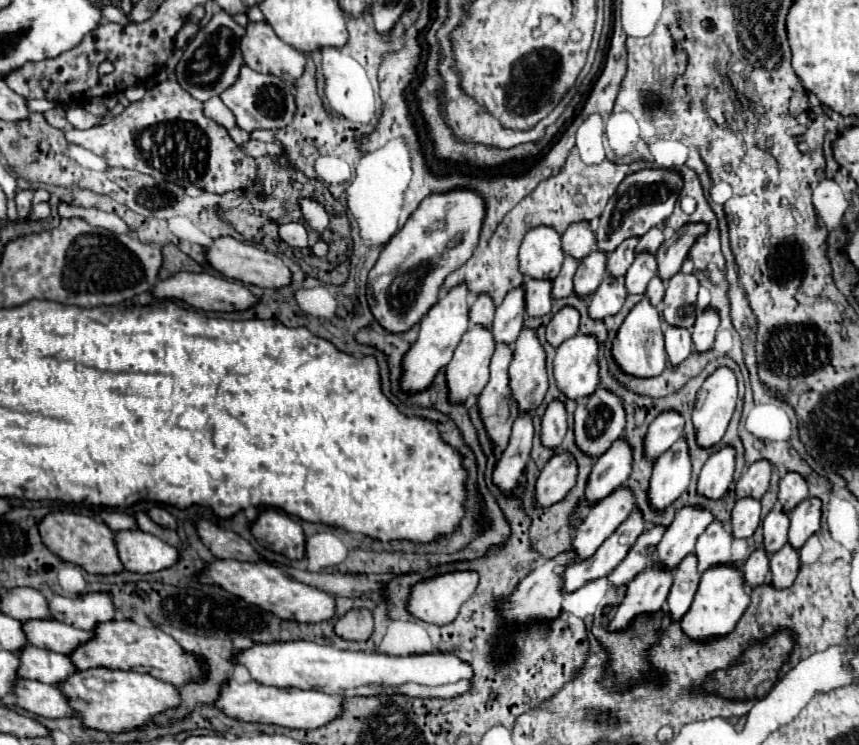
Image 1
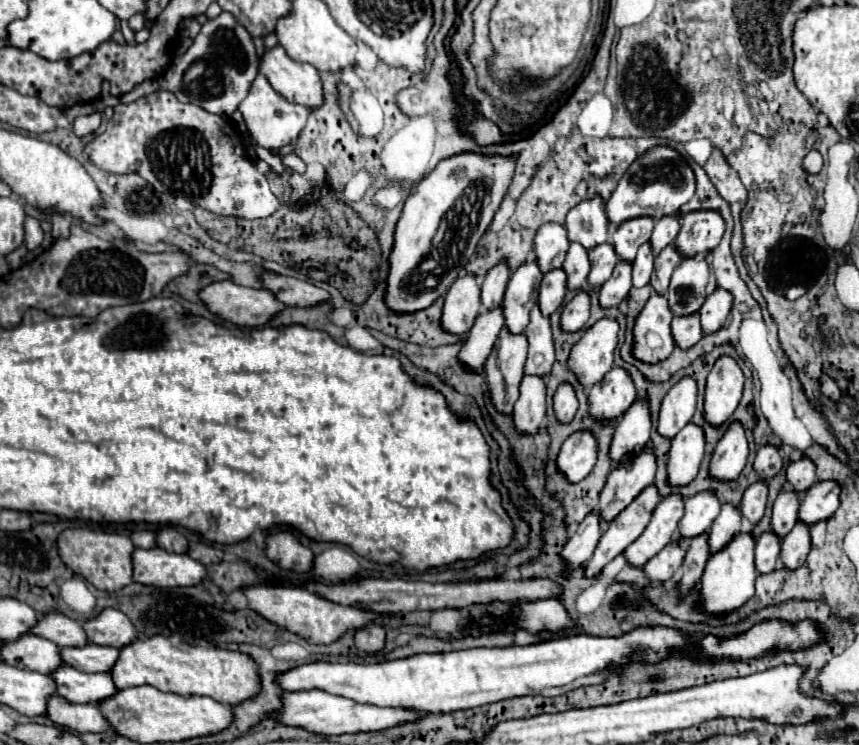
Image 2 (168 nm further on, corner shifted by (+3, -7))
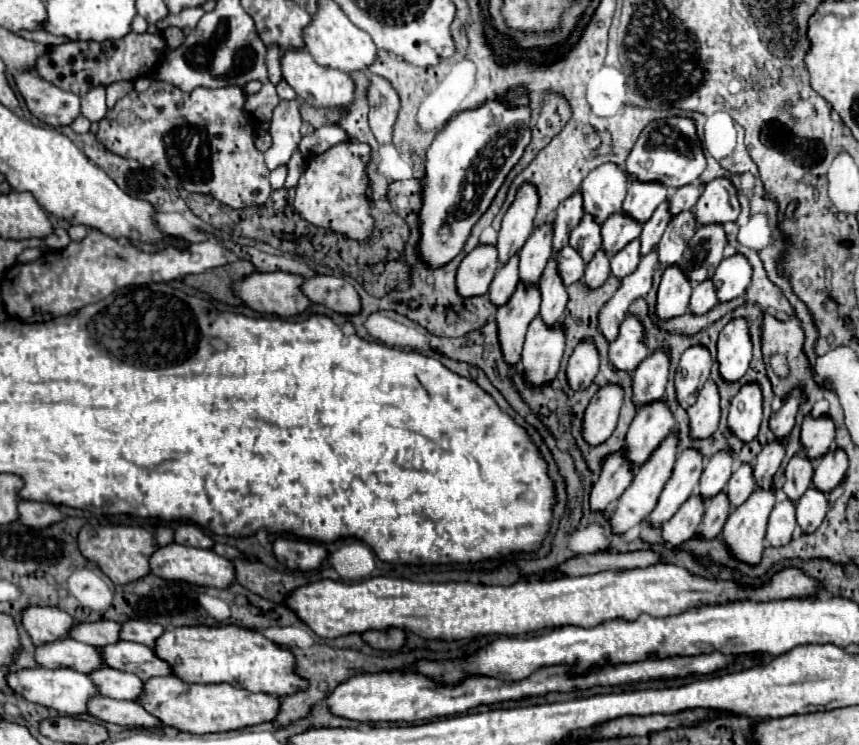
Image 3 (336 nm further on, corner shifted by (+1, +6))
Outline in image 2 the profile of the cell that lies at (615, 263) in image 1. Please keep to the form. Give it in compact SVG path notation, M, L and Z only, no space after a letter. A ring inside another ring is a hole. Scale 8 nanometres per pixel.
M634 217L612 231L612 243L622 261L634 261L638 247L650 239L654 223L654 217Z

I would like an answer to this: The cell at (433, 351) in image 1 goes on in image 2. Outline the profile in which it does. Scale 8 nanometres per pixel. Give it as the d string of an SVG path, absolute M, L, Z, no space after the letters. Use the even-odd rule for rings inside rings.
M468 273L458 277L446 293L442 311L442 329L448 333L466 333L480 313L480 283L478 277Z

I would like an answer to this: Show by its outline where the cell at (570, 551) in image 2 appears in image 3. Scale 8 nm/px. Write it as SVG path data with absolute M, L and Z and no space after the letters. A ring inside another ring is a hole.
M624 452L608 456L590 492L590 512L604 512L616 502L634 478L634 468L624 460Z

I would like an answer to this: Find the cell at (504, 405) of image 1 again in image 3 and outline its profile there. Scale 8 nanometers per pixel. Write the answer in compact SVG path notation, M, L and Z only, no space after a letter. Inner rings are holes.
M518 284L510 302L506 306L498 308L498 314L496 314L498 342L500 342L500 350L502 350L506 364L516 366L520 362L522 340L526 336L530 322L538 316L538 310L540 310L538 286L530 288L530 292L526 292L526 288L522 288L522 284Z

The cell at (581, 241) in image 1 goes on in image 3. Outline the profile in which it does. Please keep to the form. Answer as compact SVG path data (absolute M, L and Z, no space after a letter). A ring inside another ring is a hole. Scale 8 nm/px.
M602 164L592 170L582 186L580 194L584 200L584 212L594 216L596 224L604 224L612 214L622 210L622 202L628 188L628 176L624 166Z

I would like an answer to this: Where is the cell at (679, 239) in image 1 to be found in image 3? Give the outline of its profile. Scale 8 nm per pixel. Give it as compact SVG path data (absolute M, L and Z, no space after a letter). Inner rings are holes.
M718 178L706 184L702 196L694 206L696 222L702 226L734 222L738 214L740 214L740 204L736 198L736 190L726 178Z

